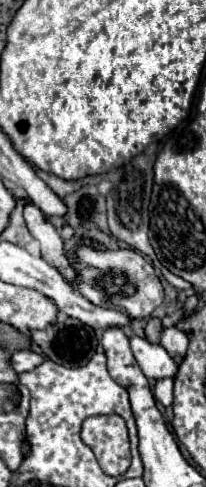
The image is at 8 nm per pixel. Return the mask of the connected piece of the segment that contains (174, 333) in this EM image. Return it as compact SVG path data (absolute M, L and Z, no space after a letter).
M168 327L162 331L162 337L160 337L160 345L168 351L168 355L176 361L176 363L182 363L184 355L186 355L186 349L188 349L188 337L184 331L180 331L178 327Z

